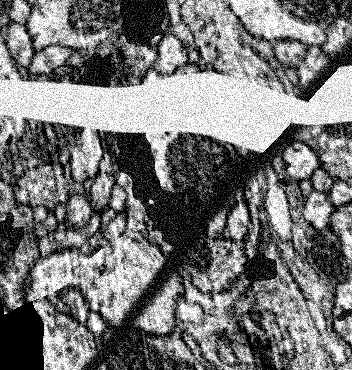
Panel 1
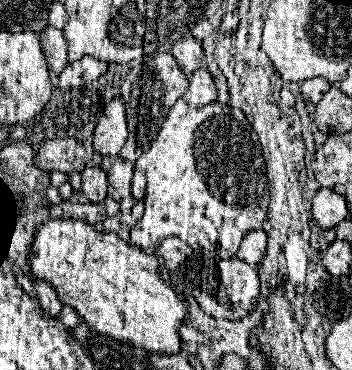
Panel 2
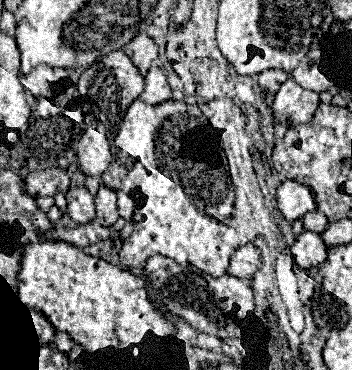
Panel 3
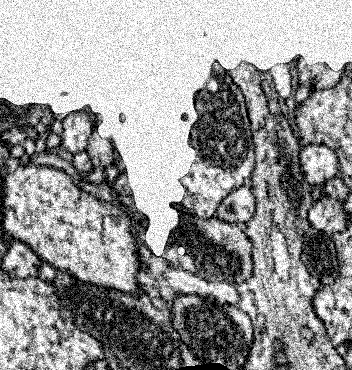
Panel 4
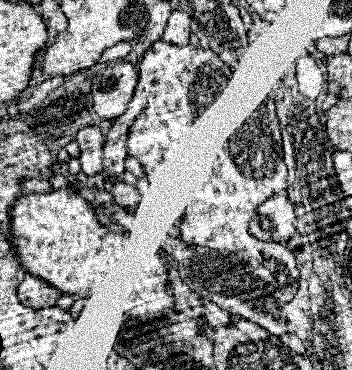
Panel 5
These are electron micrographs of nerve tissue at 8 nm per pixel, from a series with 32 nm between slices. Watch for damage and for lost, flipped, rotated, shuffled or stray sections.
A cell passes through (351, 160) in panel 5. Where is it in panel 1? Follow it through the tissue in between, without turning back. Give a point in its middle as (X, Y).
(301, 162)

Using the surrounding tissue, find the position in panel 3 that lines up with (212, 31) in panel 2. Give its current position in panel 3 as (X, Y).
(164, 31)

